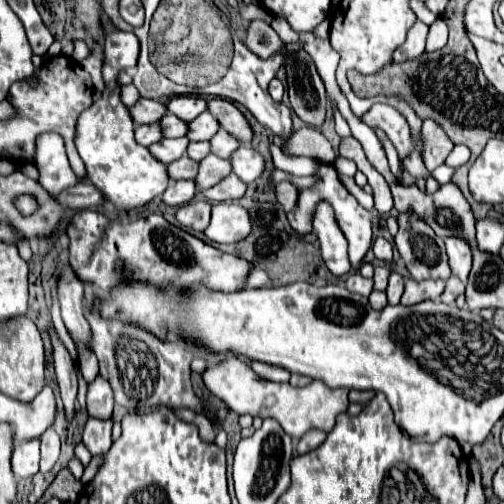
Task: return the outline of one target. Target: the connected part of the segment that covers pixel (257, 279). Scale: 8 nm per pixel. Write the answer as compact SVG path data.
M254 268L248 278L248 288L264 288L264 286L270 286L270 276L264 270Z

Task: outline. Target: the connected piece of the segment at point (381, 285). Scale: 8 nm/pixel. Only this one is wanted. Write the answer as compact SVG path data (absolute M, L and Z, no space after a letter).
M378 266L378 268L374 270L374 288L376 288L376 290L386 290L386 286L388 286L388 276L390 276L390 270Z

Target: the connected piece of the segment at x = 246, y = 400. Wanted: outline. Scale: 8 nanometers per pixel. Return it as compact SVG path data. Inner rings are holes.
M228 358L222 364L208 366L202 374L202 382L210 394L220 398L236 414L250 414L260 418L276 418L290 438L300 440L310 430L330 432L334 420L340 412L348 408L348 390L346 388L328 388L324 382L316 380L304 388L294 388L290 384L274 384L258 378L254 370L238 358Z

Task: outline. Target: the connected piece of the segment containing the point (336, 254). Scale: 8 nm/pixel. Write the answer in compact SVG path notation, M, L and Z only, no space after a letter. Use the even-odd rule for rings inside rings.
M320 200L316 204L316 210L312 214L312 228L314 234L320 240L322 258L328 266L328 270L334 276L346 276L350 272L348 262L348 242L342 230L338 228L338 222L334 218L334 210L326 200Z

